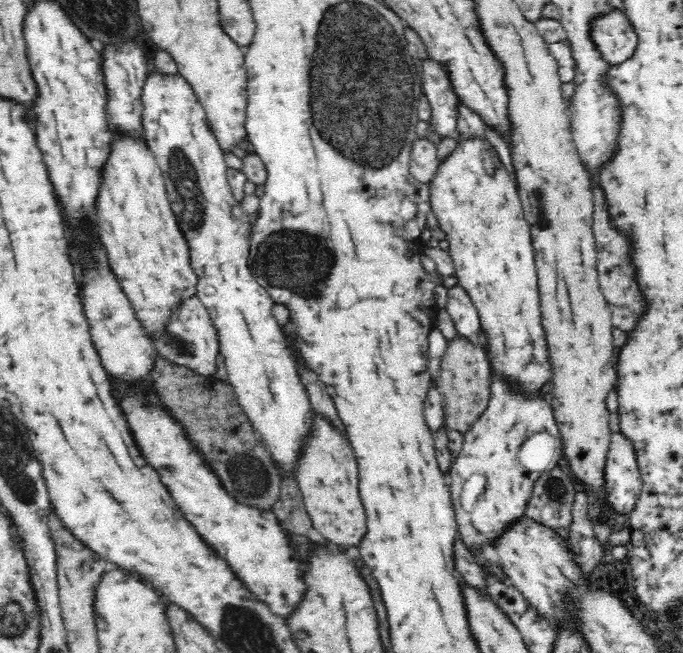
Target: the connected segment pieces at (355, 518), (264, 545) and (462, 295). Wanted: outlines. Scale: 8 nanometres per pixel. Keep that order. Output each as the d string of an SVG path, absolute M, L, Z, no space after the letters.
M320 415L315 416L315 421L314 436L297 466L297 485L305 510L314 531L322 535L323 544L336 544L340 552L360 548L369 526L360 495L360 473L355 452L349 440Z
M108 374L113 395L118 401L118 406L122 409L127 424L129 424L129 432L134 437L135 443L146 462L160 475L161 481L166 485L178 508L192 523L192 526L196 526L195 529L220 554L220 557L228 561L237 577L256 595L256 598L266 603L275 615L288 620L292 616L292 612L296 612L298 607L301 607L301 602L305 599L306 593L309 593L309 584L305 579L306 571L302 568L304 560L300 557L300 552L292 546L290 532L280 525L281 520L272 510L250 507L240 503L238 499L230 495L219 474L214 472L213 466L205 454L189 437L182 421L178 420L173 415L171 408L160 400L158 387L154 381L150 381L150 378L146 381L128 381Z
M457 284L448 289L447 298L447 305L444 309L454 323L456 336L478 343L478 338L481 335L481 324L476 307L472 304L468 293L460 284Z

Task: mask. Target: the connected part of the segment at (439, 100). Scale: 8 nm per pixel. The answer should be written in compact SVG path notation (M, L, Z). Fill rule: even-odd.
M431 59L423 61L423 94L431 104L429 121L433 131L442 139L456 139L456 104L457 94L452 90L450 81L446 78L446 71Z

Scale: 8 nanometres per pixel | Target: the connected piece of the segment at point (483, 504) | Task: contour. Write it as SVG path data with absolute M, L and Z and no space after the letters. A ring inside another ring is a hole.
M498 378L493 380L490 406L463 435L461 451L452 458L447 472L459 538L472 554L486 546L495 548L510 527L527 518L534 484L564 454L562 433L549 399L522 400Z

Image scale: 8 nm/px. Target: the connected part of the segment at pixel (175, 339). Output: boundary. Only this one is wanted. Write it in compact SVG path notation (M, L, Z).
M197 296L188 299L175 314L171 328L174 334L170 336L170 339L154 344L156 354L165 356L176 364L188 366L203 376L214 378L219 368L216 360L218 360L218 353L221 352L220 341L218 329L204 303Z

